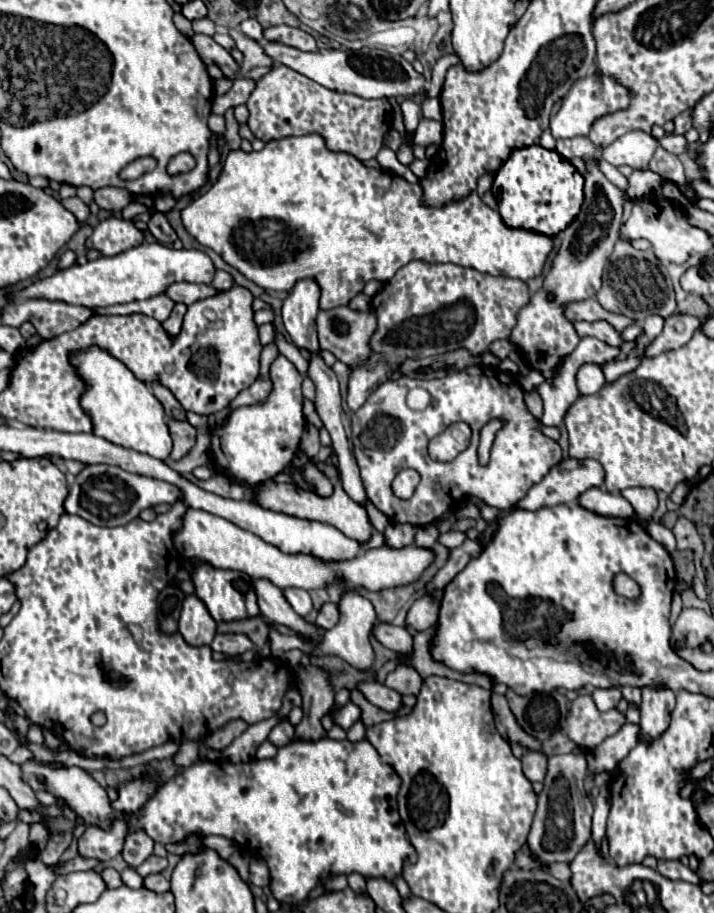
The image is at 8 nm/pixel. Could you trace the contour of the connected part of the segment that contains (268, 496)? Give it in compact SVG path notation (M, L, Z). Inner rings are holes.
M267 480L267 482L251 486L251 488L253 488L253 502L259 504L261 508L265 508L265 510L273 510L273 512L281 512L281 514L287 514L287 516L295 516L295 518L305 518L305 520L317 520L317 522L331 524L337 530L341 530L345 536L349 536L349 538L353 538L357 542L367 540L371 536L371 532L373 532L373 526L369 522L367 510L363 506L355 504L343 492L339 482L335 484L333 496L329 496L327 500L323 500L321 496L317 496L311 490L301 490L301 488L297 488L295 484L289 484L289 482L277 484L275 480Z

